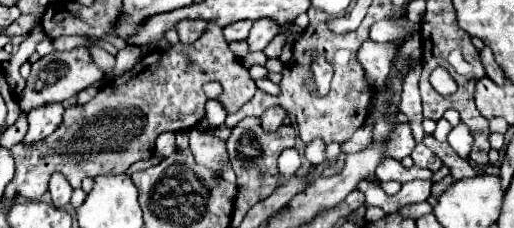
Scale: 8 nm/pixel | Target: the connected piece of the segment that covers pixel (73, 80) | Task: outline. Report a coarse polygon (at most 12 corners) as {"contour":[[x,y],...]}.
{"contour":[[84,47],[32,63],[18,95],[32,107],[62,103],[100,79]]}

